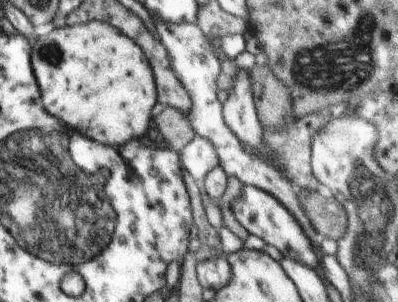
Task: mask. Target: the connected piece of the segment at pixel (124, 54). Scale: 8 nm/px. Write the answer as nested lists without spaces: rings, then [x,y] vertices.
[[[95,20],[55,28],[31,44],[31,67],[47,113],[103,145],[123,145],[147,135],[152,119],[151,109],[158,101],[157,87],[149,59],[135,41],[113,25]]]

